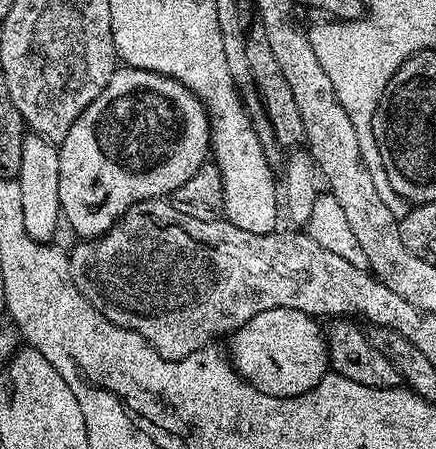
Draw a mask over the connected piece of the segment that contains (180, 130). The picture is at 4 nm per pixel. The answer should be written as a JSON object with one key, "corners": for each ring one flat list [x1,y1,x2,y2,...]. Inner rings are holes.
{"corners":[[117,68,110,75,110,83,74,119,74,127,66,131,64,140,58,145,60,162,58,199,63,220,80,239,103,237,115,227,124,212,143,201,167,198,198,167,202,167,210,157,210,122,208,110,186,86,161,73,151,73,145,69]]}

